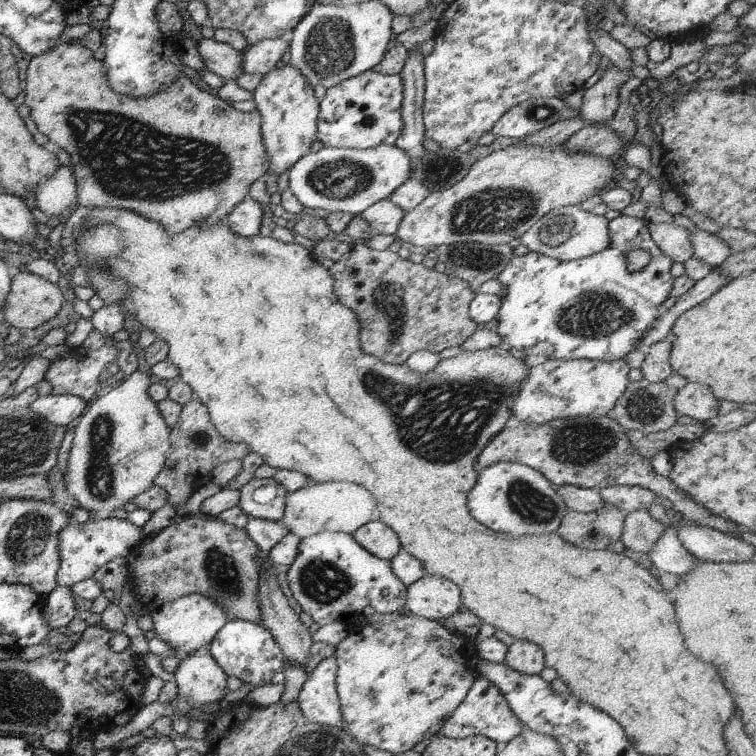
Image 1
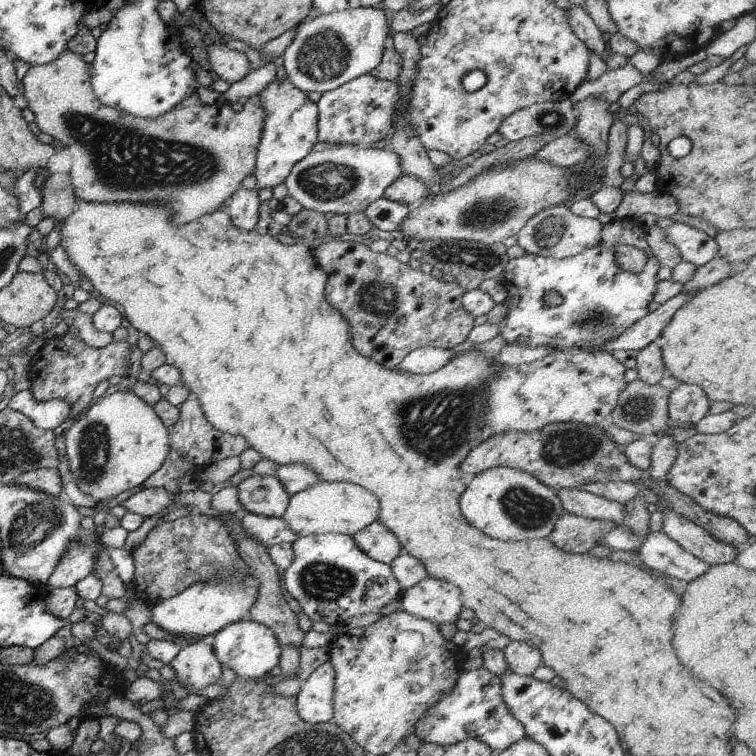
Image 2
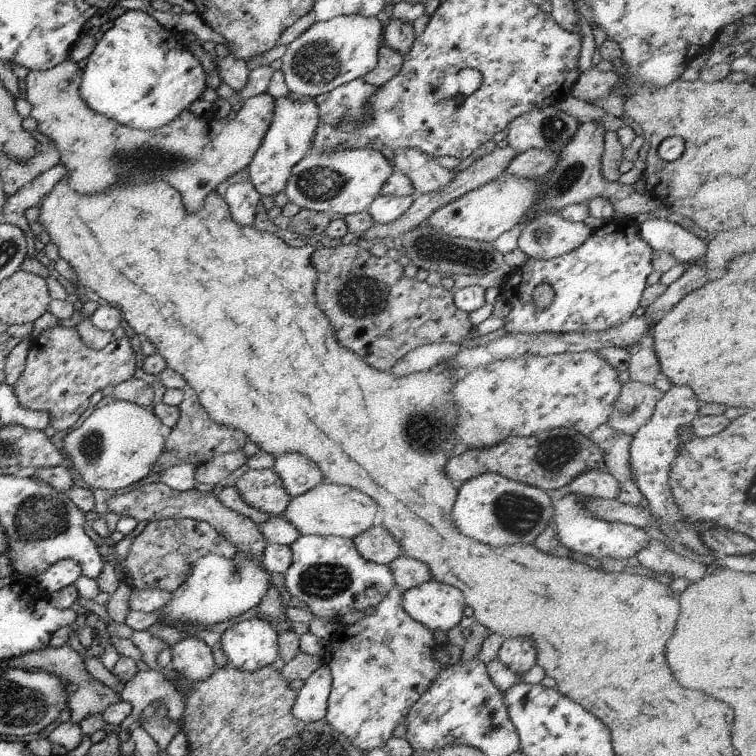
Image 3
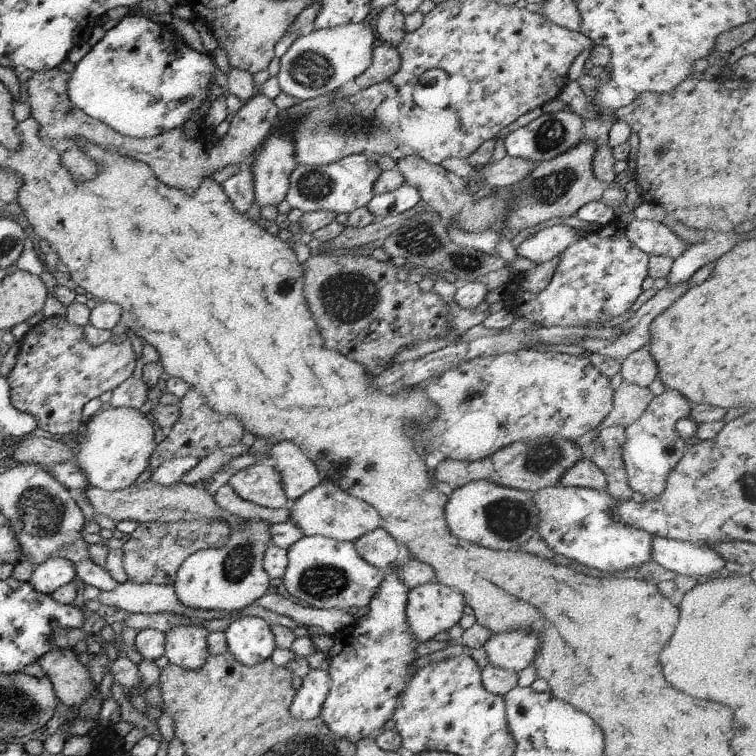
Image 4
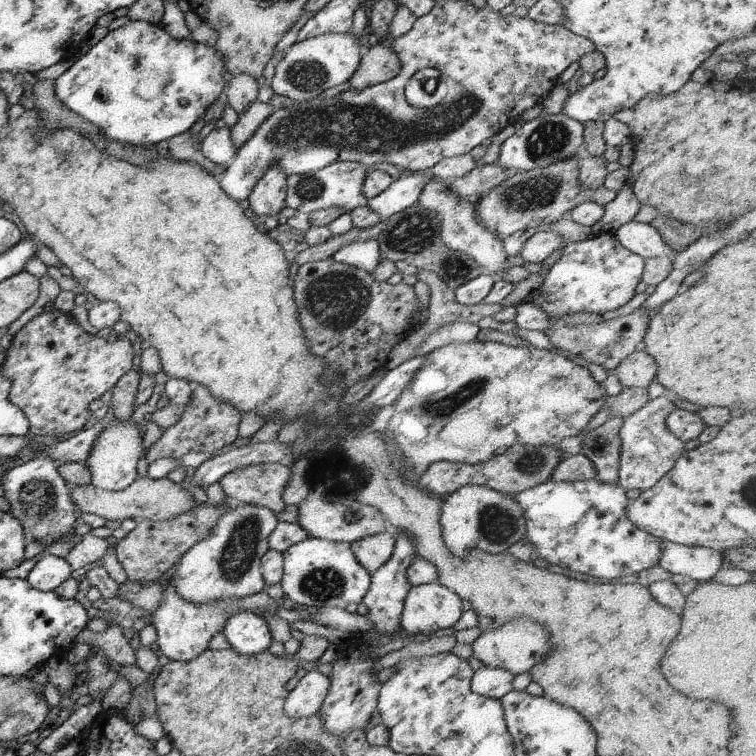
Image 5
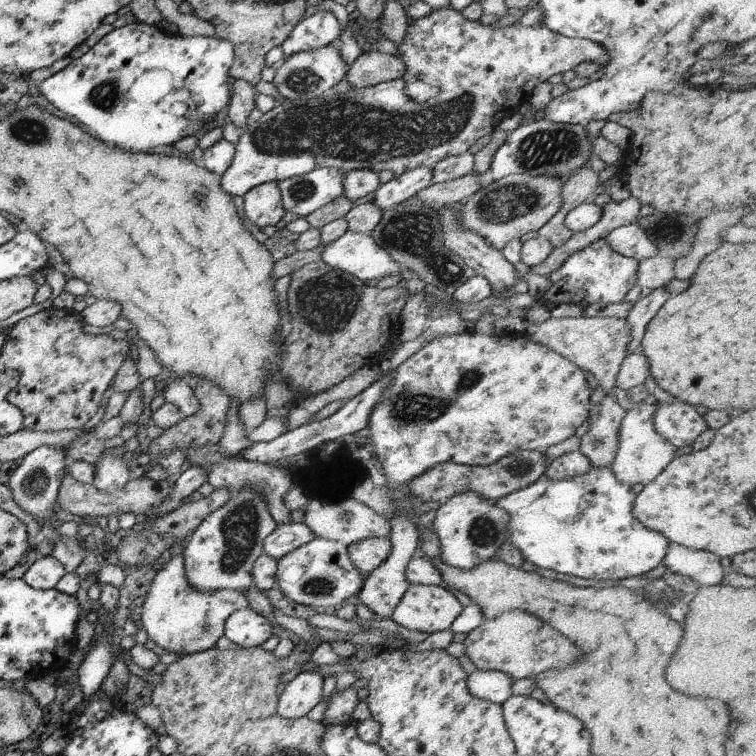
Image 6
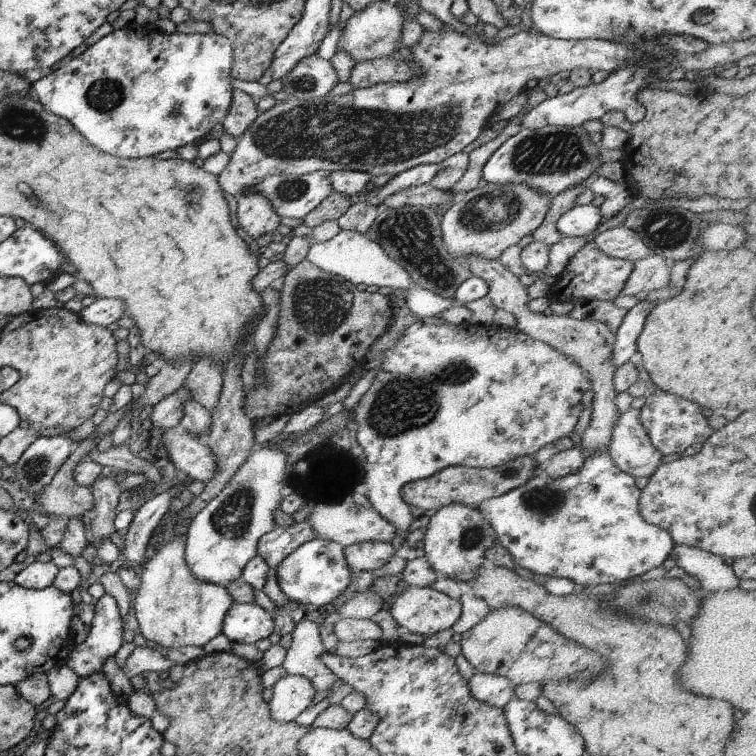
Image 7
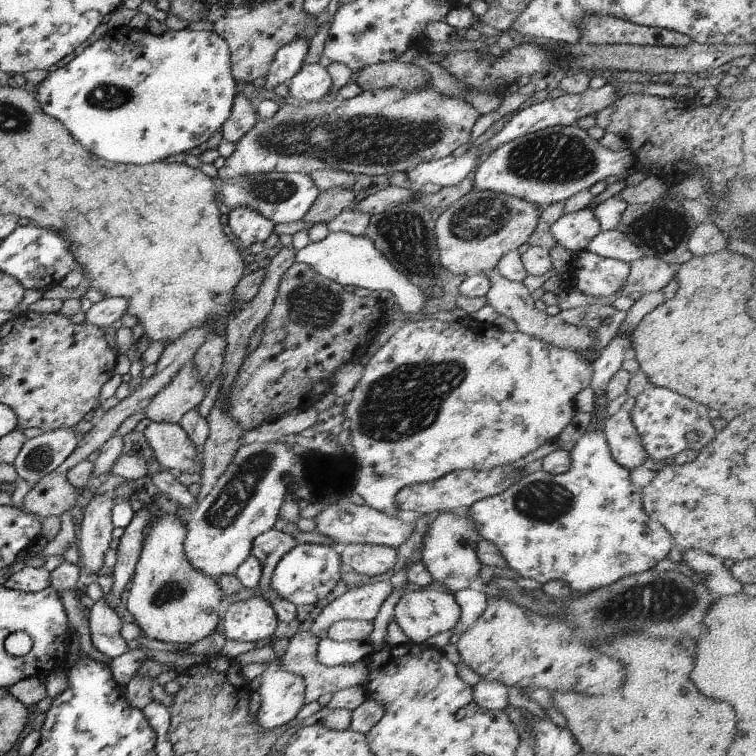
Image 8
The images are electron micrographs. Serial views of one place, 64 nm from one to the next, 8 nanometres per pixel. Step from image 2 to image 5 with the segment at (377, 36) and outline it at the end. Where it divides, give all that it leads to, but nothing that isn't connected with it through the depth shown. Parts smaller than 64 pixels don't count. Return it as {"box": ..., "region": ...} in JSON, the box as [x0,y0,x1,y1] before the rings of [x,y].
{"box":[268,31,365,103],"region":[[[347,31],[344,34],[324,34],[293,44],[278,62],[276,75],[268,83],[275,94],[290,98],[296,103],[316,100],[329,88],[350,81],[365,51],[361,40],[362,38]]]}

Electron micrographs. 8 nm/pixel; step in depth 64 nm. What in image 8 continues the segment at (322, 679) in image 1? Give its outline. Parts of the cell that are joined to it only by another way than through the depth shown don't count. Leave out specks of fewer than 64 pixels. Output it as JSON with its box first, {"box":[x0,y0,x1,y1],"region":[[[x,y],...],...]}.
{"box":[256,667,308,730],"region":[[[279,667],[269,668],[260,676],[260,687],[256,691],[262,698],[258,712],[256,712],[260,726],[264,726],[264,730],[270,730],[270,728],[285,725],[290,720],[296,719],[308,695],[304,678],[300,674],[294,674]]]}

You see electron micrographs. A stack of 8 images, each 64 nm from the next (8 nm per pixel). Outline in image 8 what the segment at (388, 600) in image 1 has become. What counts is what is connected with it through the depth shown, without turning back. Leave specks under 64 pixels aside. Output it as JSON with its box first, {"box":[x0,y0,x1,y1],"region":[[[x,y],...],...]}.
{"box":[270,544,344,606],"region":[[[299,544],[294,546],[290,552],[285,556],[282,556],[282,559],[276,565],[274,569],[274,574],[270,579],[271,589],[278,595],[279,598],[284,598],[288,602],[292,602],[294,606],[303,606],[303,605],[315,605],[318,600],[322,600],[334,590],[334,586],[338,584],[342,572],[340,572],[340,566],[344,565],[340,562],[340,547],[332,548],[332,546],[324,546],[324,544]]]}

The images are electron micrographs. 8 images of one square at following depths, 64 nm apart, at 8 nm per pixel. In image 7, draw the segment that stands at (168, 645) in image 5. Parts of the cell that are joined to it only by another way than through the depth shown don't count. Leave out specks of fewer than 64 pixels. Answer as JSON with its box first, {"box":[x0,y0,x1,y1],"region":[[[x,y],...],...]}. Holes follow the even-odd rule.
{"box":[131,529,235,648],"region":[[[172,529],[164,532],[150,550],[153,556],[142,564],[138,592],[132,594],[131,608],[140,625],[140,634],[164,648],[206,646],[222,632],[224,616],[235,604],[226,587],[194,578],[185,560],[185,543],[182,532]],[[164,537],[174,537],[165,541]]]}

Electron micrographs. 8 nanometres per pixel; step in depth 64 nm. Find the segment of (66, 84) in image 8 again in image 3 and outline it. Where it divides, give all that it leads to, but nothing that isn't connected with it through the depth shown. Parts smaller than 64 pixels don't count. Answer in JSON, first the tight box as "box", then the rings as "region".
{"box":[80,10,206,130],"region":[[[127,10],[88,56],[80,78],[80,98],[94,112],[128,124],[154,130],[174,122],[182,110],[203,98],[206,73],[198,57],[186,49],[183,33],[167,30],[144,10]]]}

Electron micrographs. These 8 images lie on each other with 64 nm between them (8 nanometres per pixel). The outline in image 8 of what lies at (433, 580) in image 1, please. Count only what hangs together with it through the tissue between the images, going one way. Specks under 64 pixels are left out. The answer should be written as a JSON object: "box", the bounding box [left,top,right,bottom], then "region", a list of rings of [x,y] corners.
{"box":[393,587,460,644],"region":[[[411,587],[396,604],[393,618],[404,634],[410,638],[411,643],[423,644],[428,638],[454,630],[460,614],[460,606],[452,594],[434,589],[423,590]]]}

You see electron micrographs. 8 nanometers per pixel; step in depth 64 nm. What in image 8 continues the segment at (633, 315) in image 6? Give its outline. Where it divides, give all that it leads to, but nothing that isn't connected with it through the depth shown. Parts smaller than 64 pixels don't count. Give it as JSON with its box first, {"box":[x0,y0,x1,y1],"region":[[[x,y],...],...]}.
{"box":[464,332,673,592],"region":[[[620,332],[615,336],[616,338],[591,364],[590,388],[594,394],[593,410],[590,412],[591,418],[584,434],[570,450],[570,460],[572,460],[570,468],[558,475],[539,469],[522,476],[502,494],[474,502],[464,513],[464,516],[468,516],[478,528],[478,536],[486,542],[492,542],[500,550],[508,574],[516,570],[520,572],[520,576],[534,578],[542,584],[548,580],[564,580],[568,582],[572,590],[588,592],[611,586],[626,576],[655,569],[658,562],[666,558],[672,550],[673,538],[658,522],[651,520],[650,516],[644,512],[642,489],[632,484],[630,471],[613,460],[603,434],[602,396],[606,394],[606,388],[612,376],[621,370],[620,366],[626,360],[626,352],[633,349],[630,334]]]}

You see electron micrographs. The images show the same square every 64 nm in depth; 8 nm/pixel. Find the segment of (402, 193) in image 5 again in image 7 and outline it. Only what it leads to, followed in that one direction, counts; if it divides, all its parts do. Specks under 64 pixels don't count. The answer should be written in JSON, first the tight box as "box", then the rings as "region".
{"box":[372,164,440,203],"region":[[[423,164],[402,171],[397,176],[394,175],[386,184],[382,185],[372,201],[380,203],[396,192],[430,183],[430,180],[439,173],[440,169],[439,164]]]}

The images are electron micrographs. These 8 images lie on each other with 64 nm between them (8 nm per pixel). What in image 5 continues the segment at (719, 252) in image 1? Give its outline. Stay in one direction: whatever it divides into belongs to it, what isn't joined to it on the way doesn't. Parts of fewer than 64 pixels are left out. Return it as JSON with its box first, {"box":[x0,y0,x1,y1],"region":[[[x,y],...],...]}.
{"box":[614,222,674,260],"region":[[[628,222],[614,232],[614,238],[626,250],[642,256],[645,260],[660,256],[674,256],[674,250],[666,242],[662,242],[660,232],[648,223]]]}

